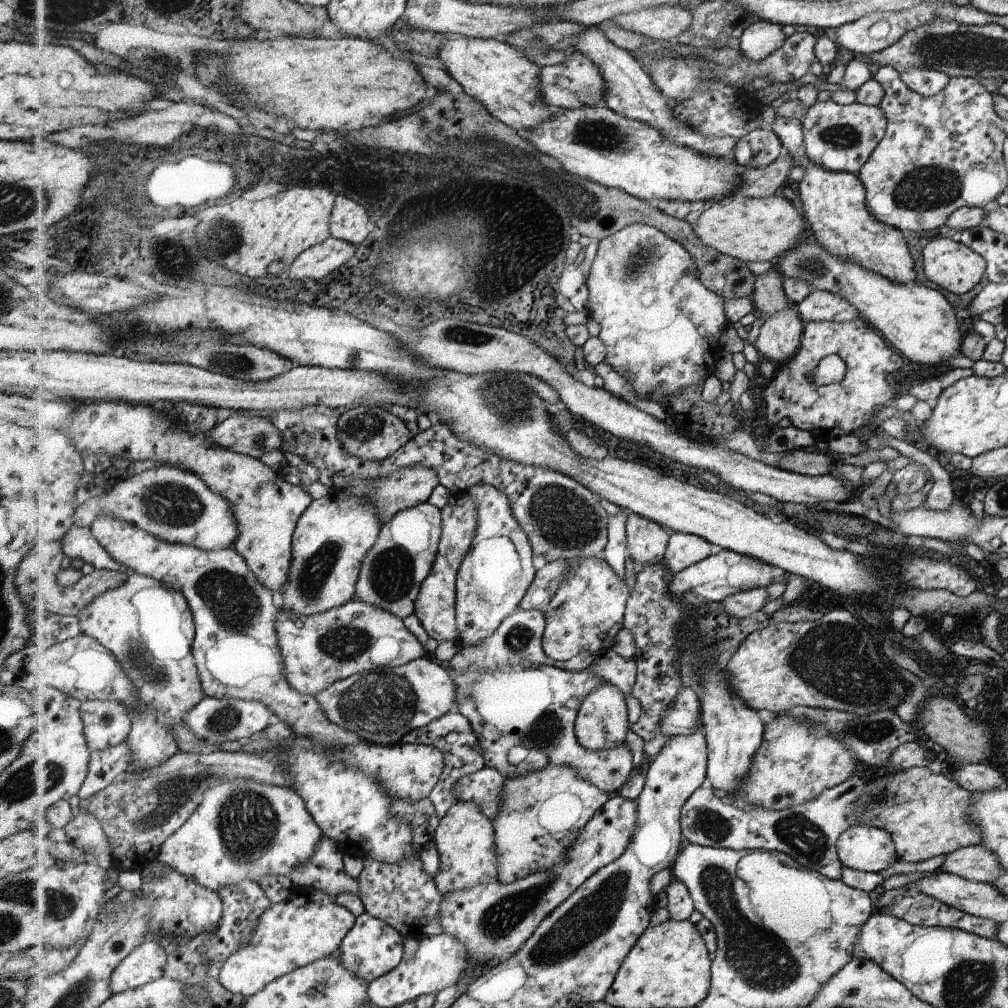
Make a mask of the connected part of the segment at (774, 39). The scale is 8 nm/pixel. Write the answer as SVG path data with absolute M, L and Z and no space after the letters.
M759 20L743 34L740 53L753 62L762 62L785 44L783 25Z

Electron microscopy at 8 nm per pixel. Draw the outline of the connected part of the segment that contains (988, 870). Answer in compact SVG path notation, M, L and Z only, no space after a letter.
M968 846L953 853L947 853L939 870L942 873L957 874L975 882L994 883L1005 874L998 859L985 846Z

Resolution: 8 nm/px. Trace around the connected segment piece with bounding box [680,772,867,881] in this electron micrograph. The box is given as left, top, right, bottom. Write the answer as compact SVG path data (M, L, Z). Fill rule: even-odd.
M855 774L847 782L825 790L819 798L798 807L776 811L764 808L745 810L728 802L715 792L706 780L683 806L681 823L686 842L741 851L761 849L785 853L799 861L806 869L843 881L844 864L838 855L837 841L847 830L857 825L857 802L865 792L865 774Z

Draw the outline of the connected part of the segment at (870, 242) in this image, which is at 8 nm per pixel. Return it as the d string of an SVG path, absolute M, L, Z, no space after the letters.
M776 115L771 128L779 135L782 145L793 156L793 160L804 170L799 182L799 194L809 229L819 239L819 244L835 256L851 258L853 262L859 262L867 270L875 271L893 283L907 284L909 280L913 280L913 260L909 258L907 244L901 232L871 214L867 208L866 186L862 179L850 172L827 170L813 162L806 153L805 132L800 119Z

